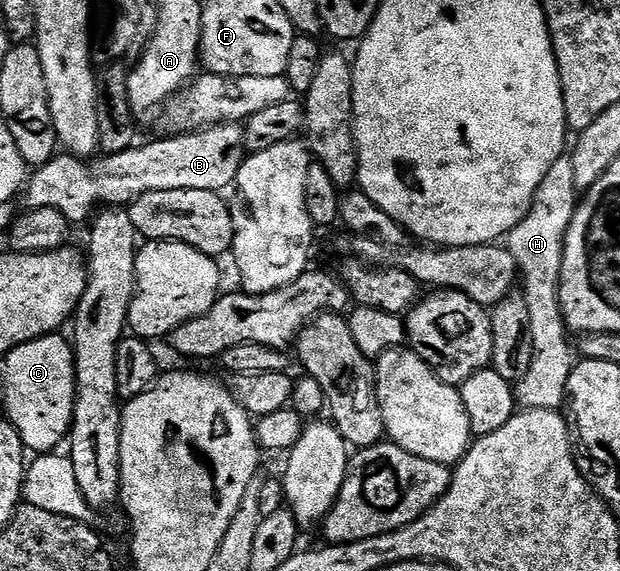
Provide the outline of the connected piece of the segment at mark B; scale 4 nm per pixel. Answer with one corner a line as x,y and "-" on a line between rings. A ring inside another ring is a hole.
225,123
210,125
206,129
195,132
181,132
179,135
168,137
165,141
148,141
135,147
114,153
100,155
95,159
81,159
67,151
39,166
36,173
27,178
23,190
25,206
28,209
54,207
54,211
62,211
69,223
76,221
87,222
101,207
127,207
142,195
154,191
214,191
220,193
224,188
235,182
240,165
244,162
246,150
244,147
244,131
239,124

